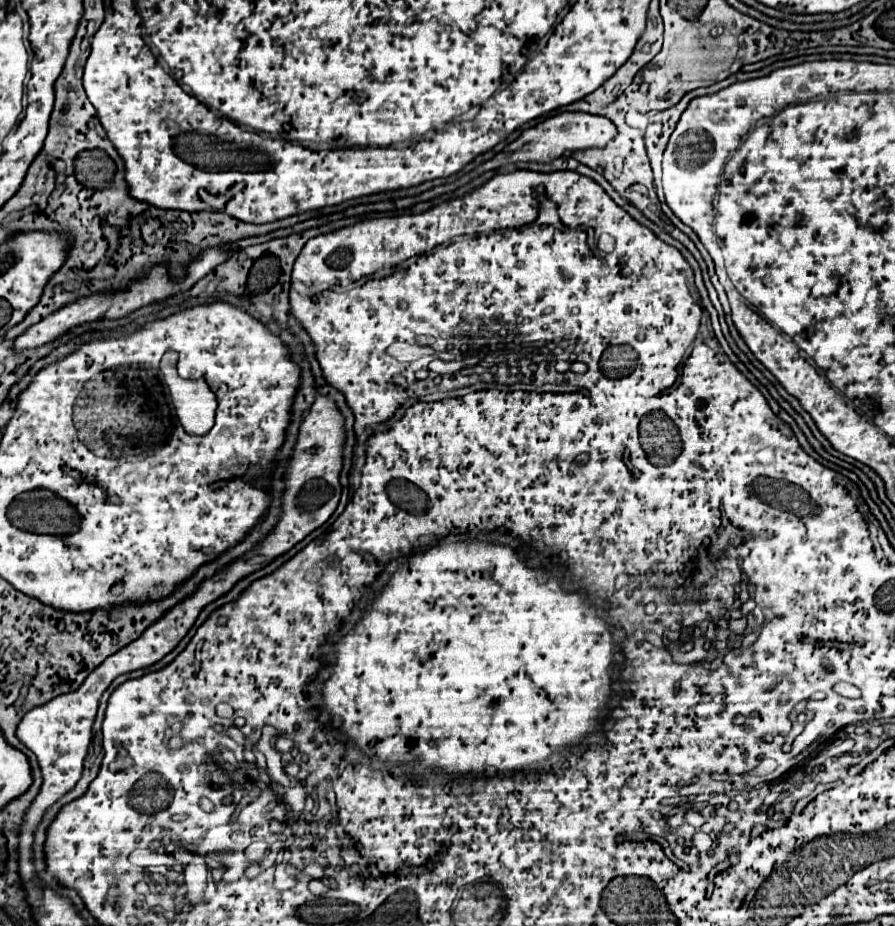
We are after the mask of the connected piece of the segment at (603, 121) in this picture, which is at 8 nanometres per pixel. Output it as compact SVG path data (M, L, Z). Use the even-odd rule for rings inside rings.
M561 112L525 130L515 142L511 142L503 150L501 158L507 156L507 162L553 162L563 154L607 146L615 136L617 136L617 126L605 116L587 114L587 112Z

